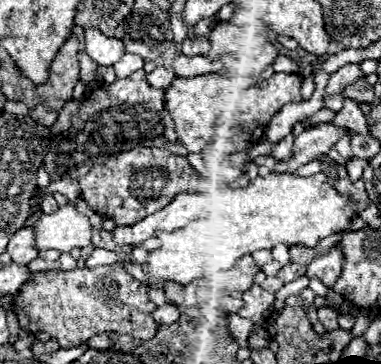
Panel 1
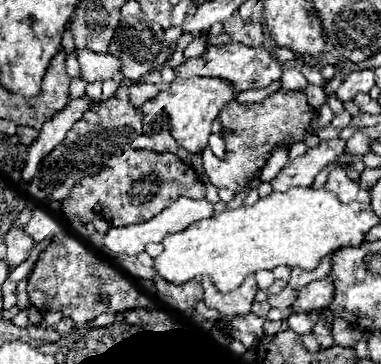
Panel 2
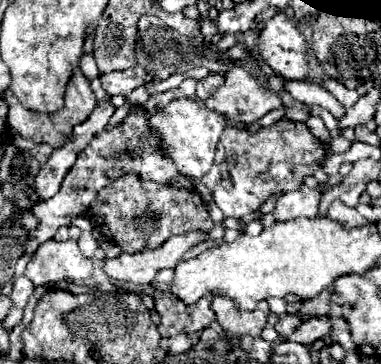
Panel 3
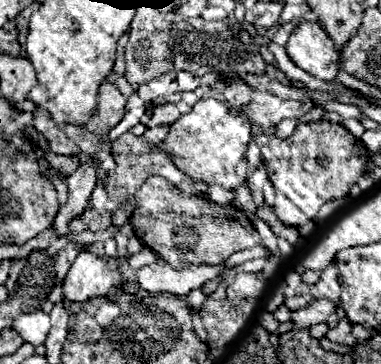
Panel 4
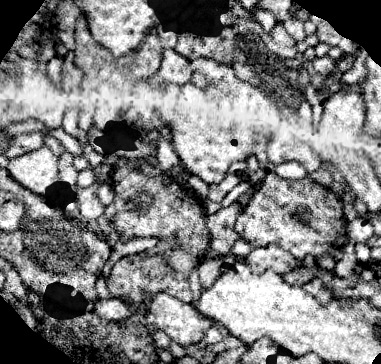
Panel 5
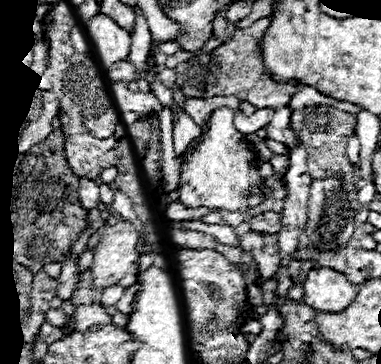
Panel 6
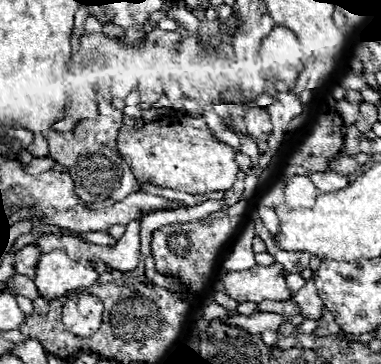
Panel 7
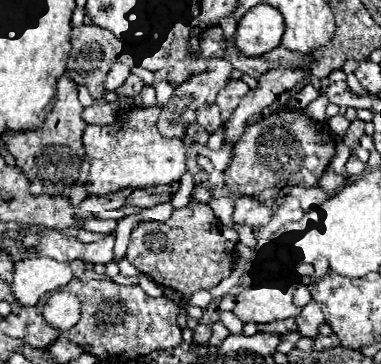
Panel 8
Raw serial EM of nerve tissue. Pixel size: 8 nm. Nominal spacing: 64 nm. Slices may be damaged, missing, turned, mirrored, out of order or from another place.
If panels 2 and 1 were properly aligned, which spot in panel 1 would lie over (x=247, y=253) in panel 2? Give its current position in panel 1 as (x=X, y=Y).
(x=248, y=235)

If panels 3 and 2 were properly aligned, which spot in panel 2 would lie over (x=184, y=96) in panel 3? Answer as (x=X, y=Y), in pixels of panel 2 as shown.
(x=163, y=89)

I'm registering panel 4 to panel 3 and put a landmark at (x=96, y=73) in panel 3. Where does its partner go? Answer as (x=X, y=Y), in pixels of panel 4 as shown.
(x=126, y=78)

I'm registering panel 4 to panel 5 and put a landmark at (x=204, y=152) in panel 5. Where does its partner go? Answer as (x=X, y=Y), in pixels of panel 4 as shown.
(x=204, y=165)

